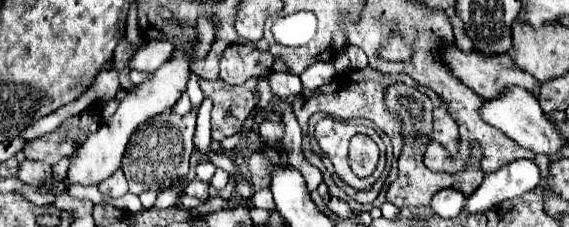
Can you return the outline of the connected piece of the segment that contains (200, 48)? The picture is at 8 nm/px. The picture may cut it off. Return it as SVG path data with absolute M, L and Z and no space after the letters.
M200 17L200 21L198 21L198 43L194 45L192 55L176 49L172 61L168 61L166 65L162 65L152 75L150 81L146 81L146 83L138 85L136 89L128 91L128 95L120 101L118 111L108 121L104 121L98 127L96 133L88 135L78 145L78 149L70 157L70 167L68 167L68 173L66 173L66 179L68 179L70 185L84 185L84 187L86 185L98 185L104 179L108 179L114 171L120 169L122 157L124 157L124 149L126 149L126 143L128 143L132 131L136 131L136 127L140 123L144 123L148 117L164 113L166 109L172 109L176 105L176 101L180 99L180 95L186 91L186 83L188 83L188 75L190 75L190 63L194 59L206 57L212 39L214 39L214 25L212 25L212 21L208 17Z

